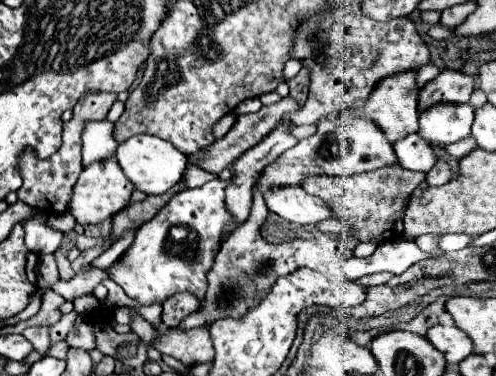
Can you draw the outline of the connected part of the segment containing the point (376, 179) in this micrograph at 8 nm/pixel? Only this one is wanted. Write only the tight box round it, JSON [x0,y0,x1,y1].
[303,168,425,244]

